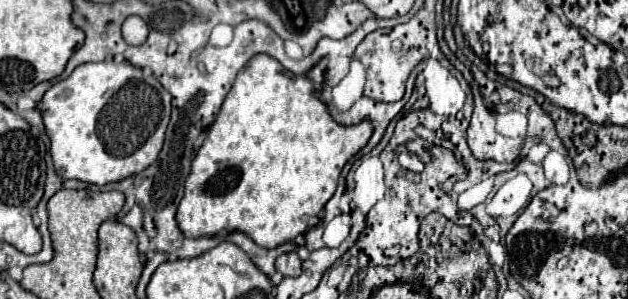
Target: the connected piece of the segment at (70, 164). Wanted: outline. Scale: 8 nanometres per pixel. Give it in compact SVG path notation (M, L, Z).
M101 61L75 67L67 79L51 85L45 91L37 109L41 111L41 119L51 141L49 153L53 157L55 173L61 179L79 179L89 185L105 185L137 175L155 163L163 147L165 129L171 115L171 95L153 75L143 73L139 67L129 63Z

